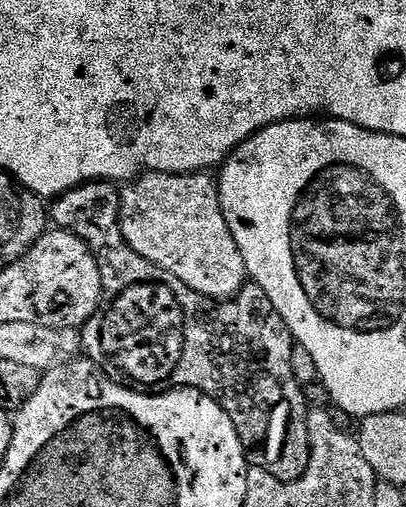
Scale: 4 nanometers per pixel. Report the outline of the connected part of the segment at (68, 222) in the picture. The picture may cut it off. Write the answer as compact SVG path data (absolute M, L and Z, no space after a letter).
M88 180L85 184L75 186L71 190L64 192L63 195L56 197L48 205L47 216L52 223L53 220L57 223L54 225L60 231L75 234L89 247L90 254L93 255L95 262L99 266L101 291L106 297L117 295L117 297L120 297L126 290L134 286L145 286L148 280L153 280L156 276L159 276L157 267L151 262L147 262L147 258L135 254L135 250L131 250L131 246L123 238L121 233L121 193L116 183L107 180Z

